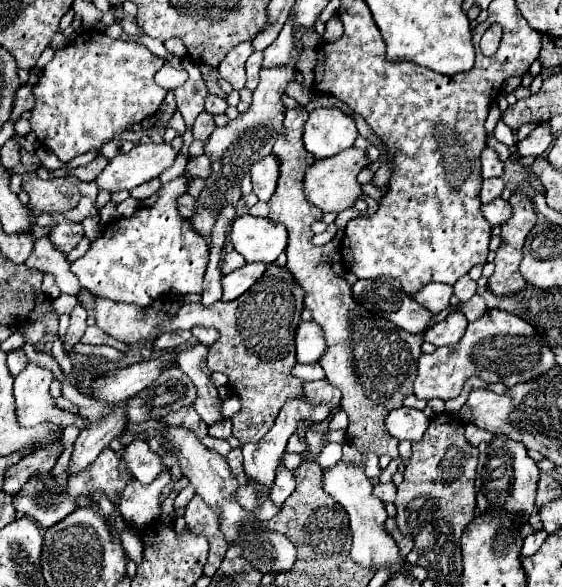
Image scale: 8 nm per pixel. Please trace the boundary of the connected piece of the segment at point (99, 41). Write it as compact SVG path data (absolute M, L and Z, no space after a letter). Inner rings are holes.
M102 31L78 35L56 51L34 87L36 105L30 125L36 139L60 161L70 161L90 149L100 149L128 125L140 123L158 111L168 93L154 81L162 65L164 61L140 43L114 41Z

